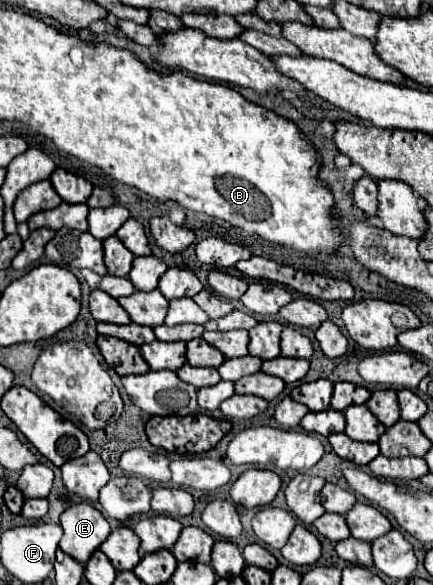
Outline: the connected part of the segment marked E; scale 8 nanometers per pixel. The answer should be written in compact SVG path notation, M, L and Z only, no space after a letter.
M86 502L64 510L60 516L60 526L64 528L60 550L82 564L90 560L92 552L110 534L110 524L106 522L106 518Z

